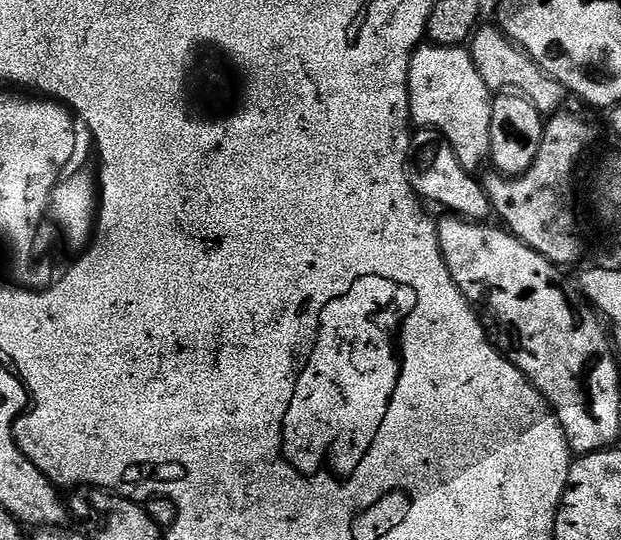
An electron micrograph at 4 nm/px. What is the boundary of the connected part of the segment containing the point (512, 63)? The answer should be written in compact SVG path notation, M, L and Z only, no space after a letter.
M497 25L476 27L469 40L469 50L477 73L481 73L481 81L485 81L491 92L523 95L544 117L558 115L564 110L563 102L569 99L569 92L556 79L549 78Z

